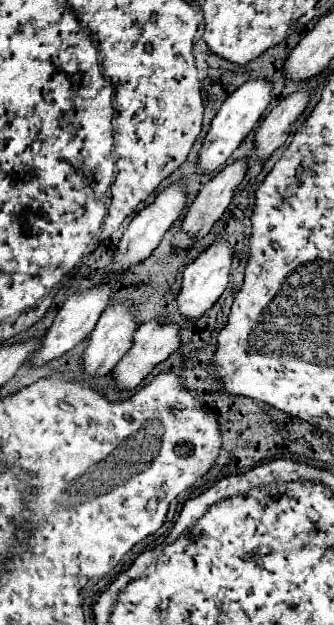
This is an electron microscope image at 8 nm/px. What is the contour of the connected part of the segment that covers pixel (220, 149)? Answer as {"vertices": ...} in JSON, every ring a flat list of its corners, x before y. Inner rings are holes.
{"vertices":[[252,79,252,81,244,83,242,87,238,87,232,95,228,95,228,99,222,103,218,115,212,119,210,131,206,133,202,149,198,153,198,167,202,171,220,169,228,161,228,157,244,141,244,137,254,129,254,125,258,123,258,119,262,117,266,107,270,105,272,89,274,89,274,83,270,79]]}

